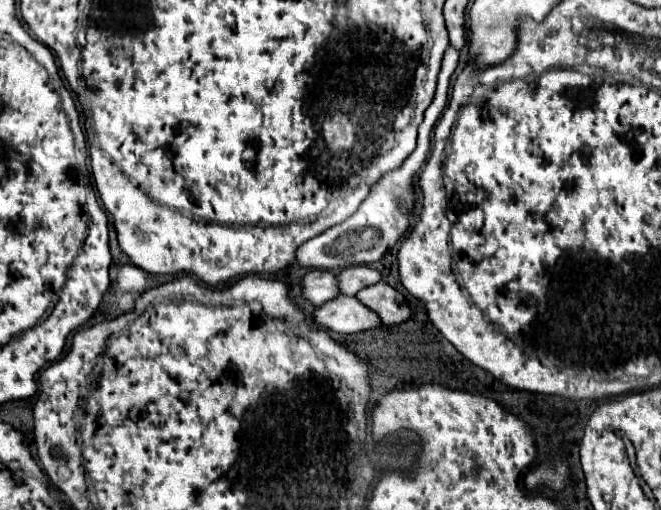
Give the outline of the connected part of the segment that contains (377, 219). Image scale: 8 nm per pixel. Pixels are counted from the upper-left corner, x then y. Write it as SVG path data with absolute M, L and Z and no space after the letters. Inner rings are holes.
M449 46L443 58L443 66L439 72L439 80L437 80L437 88L435 88L435 96L433 102L429 104L429 108L425 110L425 120L419 126L419 138L417 138L417 148L407 156L407 160L397 168L387 172L377 184L371 186L369 196L361 202L359 210L347 218L345 222L331 226L329 230L325 230L323 234L307 240L305 244L301 244L295 252L295 260L305 266L305 268L317 268L317 270L341 270L345 266L357 266L357 264L371 264L377 262L385 256L385 252L389 248L393 248L397 244L397 240L405 234L405 230L409 228L409 212L413 208L413 176L417 174L417 170L425 164L425 158L429 156L429 134L435 126L435 122L439 120L441 112L445 110L447 104L447 90L449 90L449 80L451 74L455 72L459 64L459 52ZM409 210L409 212L407 212Z

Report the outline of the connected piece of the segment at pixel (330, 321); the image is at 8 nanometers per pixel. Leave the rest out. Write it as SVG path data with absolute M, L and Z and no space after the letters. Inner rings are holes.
M337 296L323 306L315 308L313 322L319 328L333 330L339 334L355 334L375 326L381 326L373 312L365 310L363 304L357 304L353 296Z

